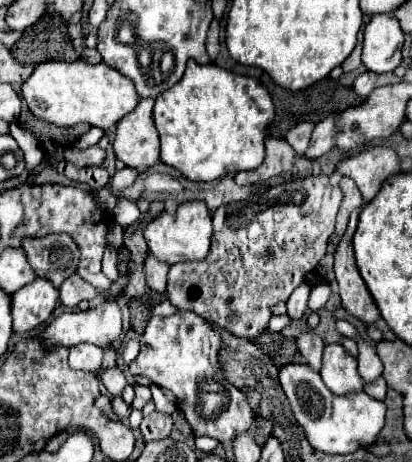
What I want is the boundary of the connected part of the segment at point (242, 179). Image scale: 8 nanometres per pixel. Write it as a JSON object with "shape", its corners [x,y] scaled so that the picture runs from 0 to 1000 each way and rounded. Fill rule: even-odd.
{"shape":[[[653,294],[653,299],[643,299],[643,320],[648,320],[648,333],[643,333],[643,346],[638,346],[638,355],[629,364],[604,368],[604,372],[575,372],[570,377],[570,394],[580,403],[624,398],[624,394],[653,390],[663,381],[677,381],[677,377],[706,368],[711,346],[716,346],[721,333],[697,312],[697,303]]]}

